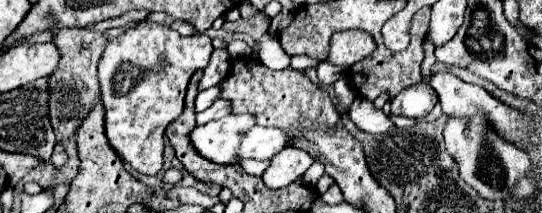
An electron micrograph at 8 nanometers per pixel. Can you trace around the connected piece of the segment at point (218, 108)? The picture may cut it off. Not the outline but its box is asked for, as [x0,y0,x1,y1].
[197,98,233,124]

